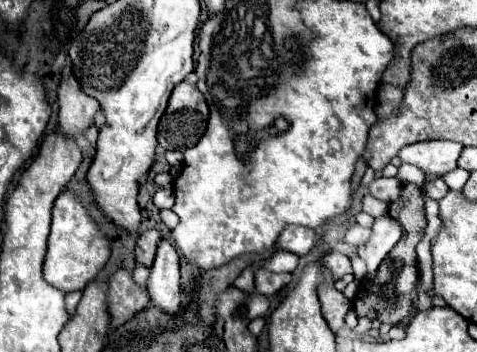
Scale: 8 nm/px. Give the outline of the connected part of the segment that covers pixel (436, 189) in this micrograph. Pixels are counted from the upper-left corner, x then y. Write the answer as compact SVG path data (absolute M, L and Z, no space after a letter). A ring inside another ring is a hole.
M437 178L437 180L425 182L423 192L425 192L429 198L433 198L433 200L441 200L441 198L449 192L449 186L445 184L445 180L443 180L443 178Z

